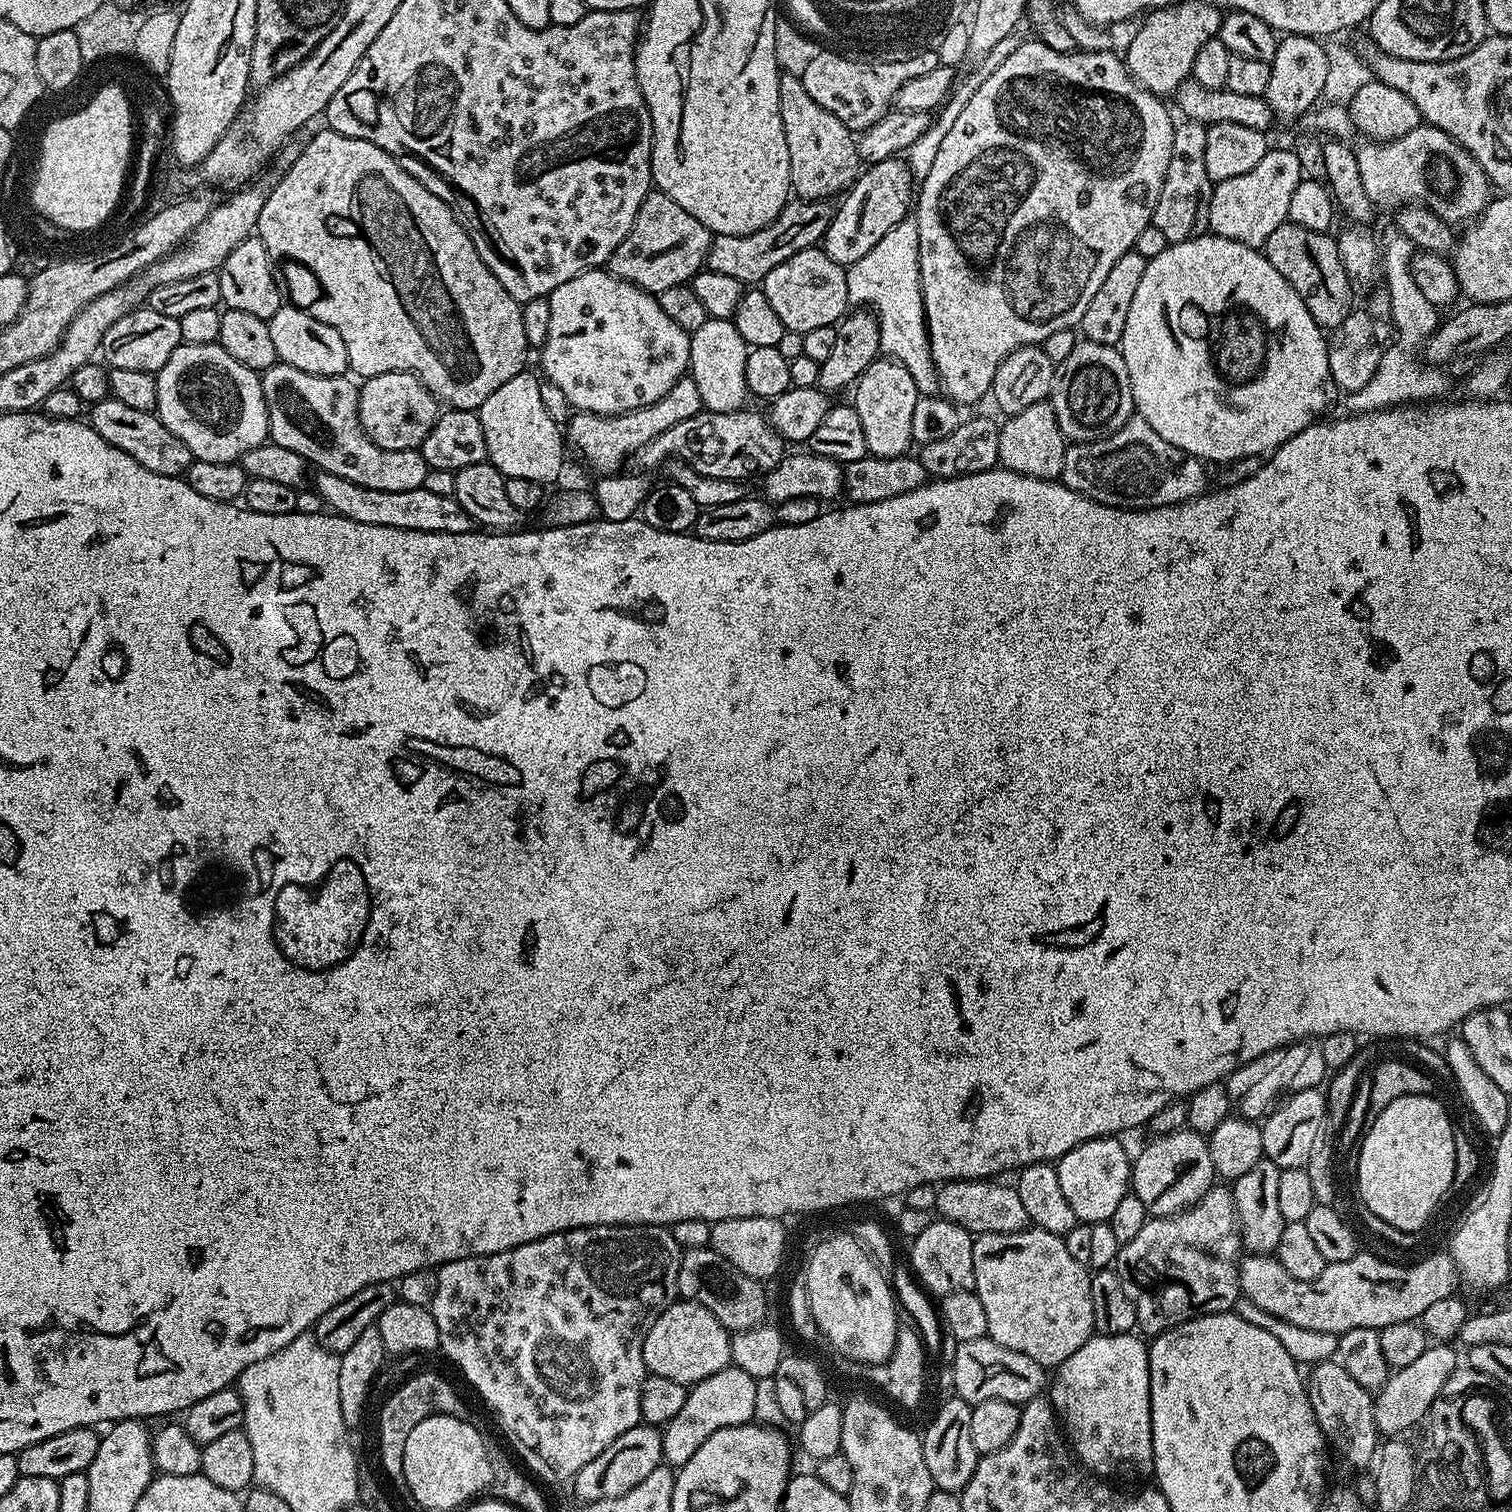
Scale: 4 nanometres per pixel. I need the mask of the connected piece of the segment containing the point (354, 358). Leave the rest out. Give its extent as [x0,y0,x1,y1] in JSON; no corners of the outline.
[255,130,530,410]

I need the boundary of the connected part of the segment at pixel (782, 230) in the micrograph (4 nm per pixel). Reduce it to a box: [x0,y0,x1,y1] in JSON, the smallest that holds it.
[706,199,833,286]

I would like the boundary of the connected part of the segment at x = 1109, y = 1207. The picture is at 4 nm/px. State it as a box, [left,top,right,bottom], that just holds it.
[1055,1136,1132,1224]

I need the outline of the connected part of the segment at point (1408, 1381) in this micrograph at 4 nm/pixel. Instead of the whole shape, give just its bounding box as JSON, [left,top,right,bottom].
[1374,1342,1458,1438]

